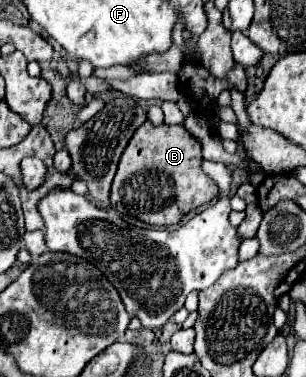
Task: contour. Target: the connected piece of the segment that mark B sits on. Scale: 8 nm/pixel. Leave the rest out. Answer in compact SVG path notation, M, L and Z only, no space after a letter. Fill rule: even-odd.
M148 120L138 128L122 158L118 162L118 172L114 176L110 202L118 214L132 216L152 226L170 226L178 218L196 210L202 204L208 204L218 196L216 182L202 170L202 144L184 128L184 126L152 126ZM160 176L166 182L172 182L172 196L160 206Z

